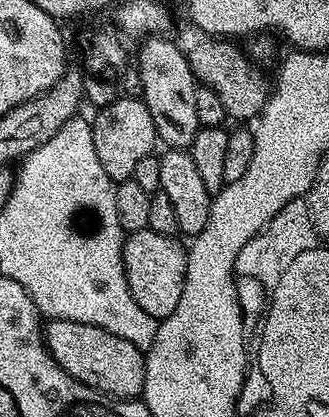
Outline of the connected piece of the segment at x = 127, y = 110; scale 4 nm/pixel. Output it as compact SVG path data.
M119 95L115 101L97 110L96 116L98 118L93 118L92 128L96 156L100 158L100 164L104 166L104 171L111 181L117 183L131 180L136 171L136 163L151 156L155 152L154 145L159 144L156 123L152 123L152 115L145 101L137 97Z

